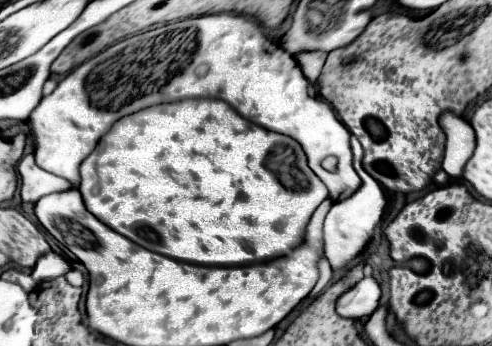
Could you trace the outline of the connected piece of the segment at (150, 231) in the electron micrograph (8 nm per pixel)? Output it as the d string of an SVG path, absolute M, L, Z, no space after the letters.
M185 99L119 119L81 163L81 195L99 221L149 251L197 265L231 267L271 261L303 245L307 223L329 191L309 169L295 139L243 119L219 99Z

